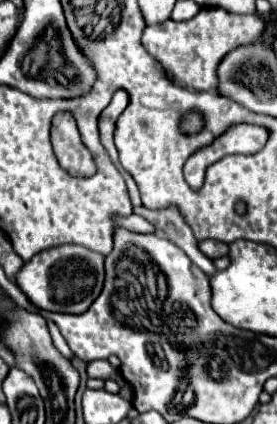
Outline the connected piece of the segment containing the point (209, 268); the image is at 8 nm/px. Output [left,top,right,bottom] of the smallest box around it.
[133,206,217,276]

